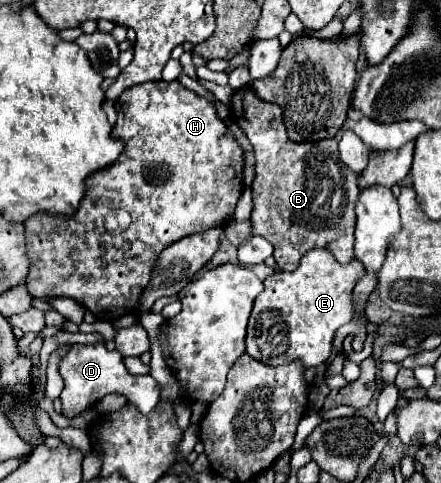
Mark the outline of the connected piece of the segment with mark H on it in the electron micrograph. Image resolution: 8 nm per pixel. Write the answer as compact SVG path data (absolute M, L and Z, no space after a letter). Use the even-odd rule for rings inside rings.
M154 80L124 90L116 100L116 110L118 120L112 128L112 136L124 142L124 150L116 162L86 180L86 194L76 212L70 216L38 212L24 222L30 258L28 292L40 300L70 296L86 306L96 320L106 322L136 312L138 300L150 282L154 262L168 244L206 228L222 226L222 222L226 224L226 218L234 214L234 206L242 194L242 148L216 116L216 108L210 100L184 88L178 80ZM112 210L126 210L132 218L122 234L112 234L104 228L104 218Z

